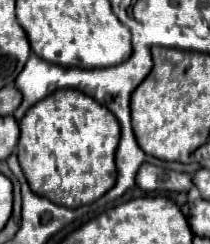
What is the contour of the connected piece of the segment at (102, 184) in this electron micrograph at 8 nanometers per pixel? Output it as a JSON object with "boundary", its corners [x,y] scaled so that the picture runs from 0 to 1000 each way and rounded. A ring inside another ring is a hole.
{"boundary":[[[362,365],[257,373],[210,398],[152,447],[124,455],[95,496],[95,570],[86,570],[86,660],[124,717],[133,758],[190,807],[238,816],[267,840],[305,848],[390,848],[476,816],[552,750],[552,668],[543,627],[571,570],[571,512],[514,439],[457,422],[438,398]]]}

